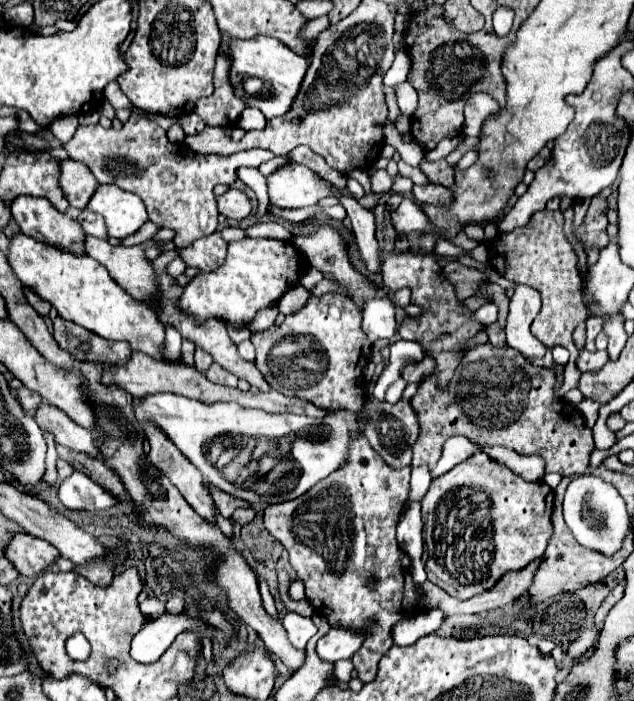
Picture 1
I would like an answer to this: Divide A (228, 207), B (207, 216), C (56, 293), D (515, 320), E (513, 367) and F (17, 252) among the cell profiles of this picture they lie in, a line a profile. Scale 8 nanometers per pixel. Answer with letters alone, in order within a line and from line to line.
A
B
C F
D
E

